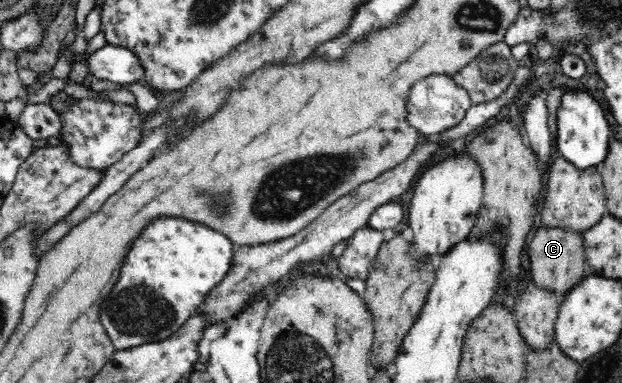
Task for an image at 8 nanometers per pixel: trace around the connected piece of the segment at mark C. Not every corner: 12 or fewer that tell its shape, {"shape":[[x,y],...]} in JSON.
{"shape":[[542,224],[531,277],[560,298],[584,275],[583,232]]}

